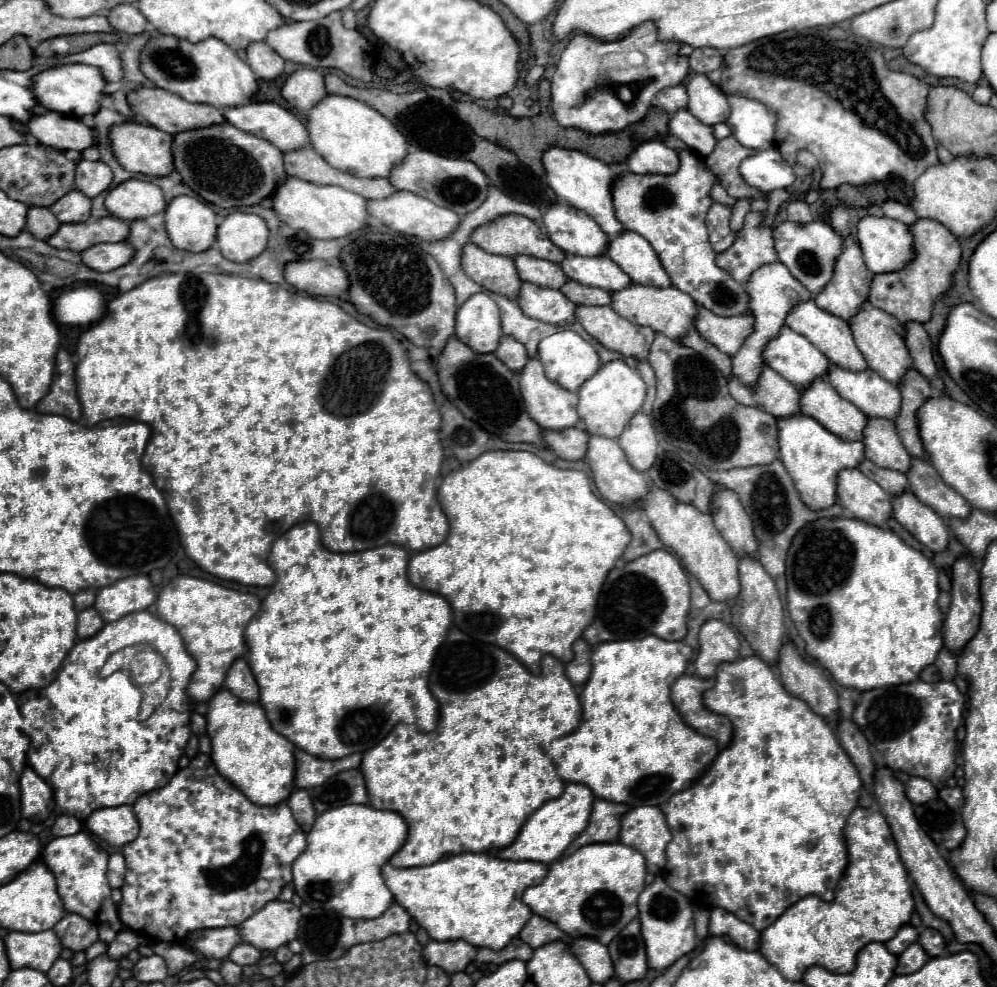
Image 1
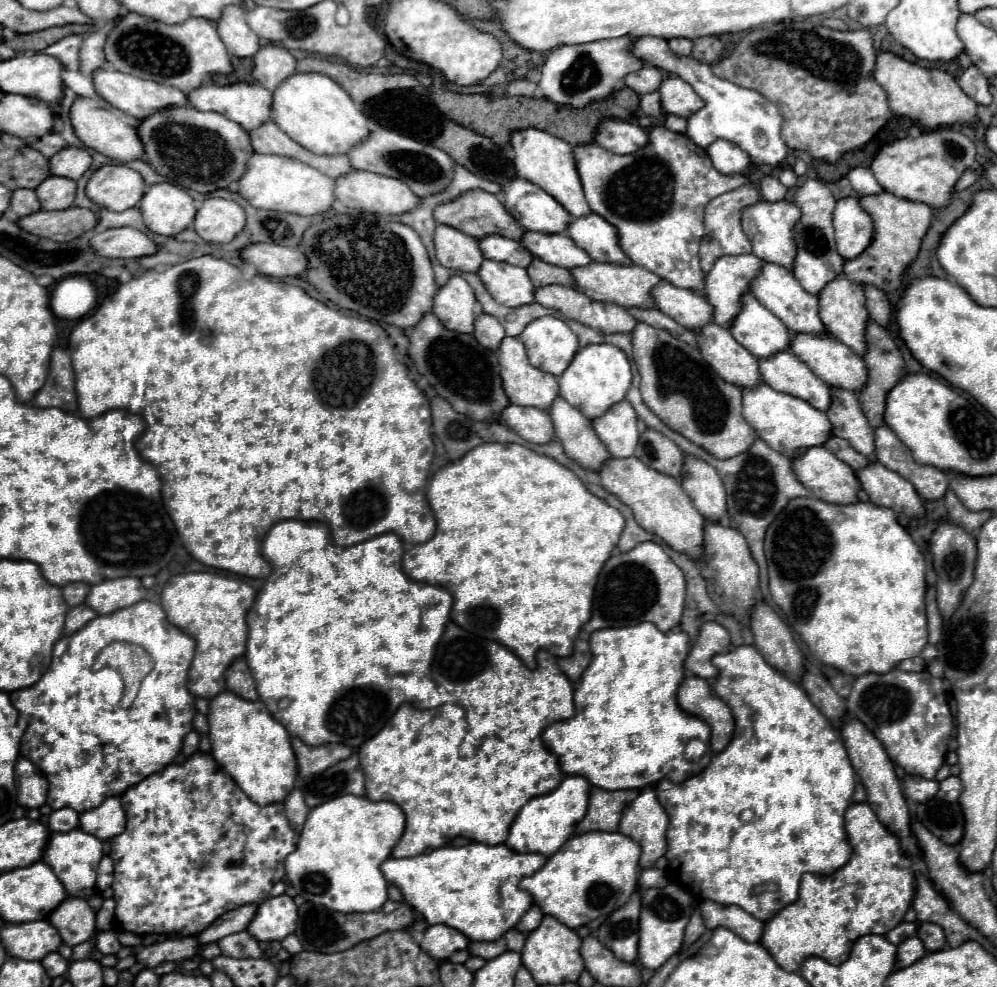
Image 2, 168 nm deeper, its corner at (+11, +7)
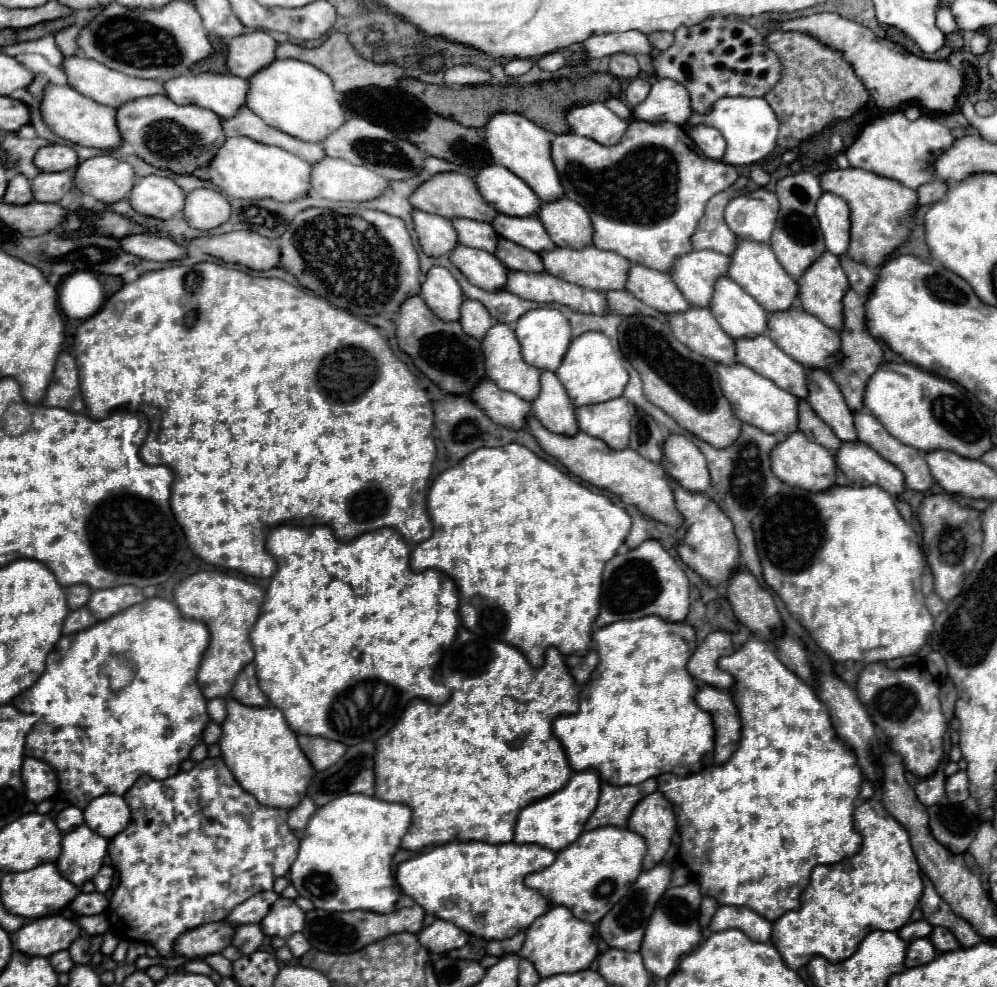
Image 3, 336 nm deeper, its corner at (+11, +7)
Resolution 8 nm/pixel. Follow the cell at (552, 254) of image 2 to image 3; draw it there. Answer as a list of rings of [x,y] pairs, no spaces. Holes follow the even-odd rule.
[[[498,213],[490,225],[504,239],[510,239],[534,253],[544,249],[554,249],[552,239],[548,237],[544,225],[540,225],[536,217],[510,217]]]

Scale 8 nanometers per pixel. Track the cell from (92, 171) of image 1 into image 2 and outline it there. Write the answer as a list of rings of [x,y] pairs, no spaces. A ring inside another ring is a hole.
[[[66,147],[50,159],[50,165],[52,165],[52,175],[68,177],[68,179],[78,181],[90,169],[92,157],[86,149]]]

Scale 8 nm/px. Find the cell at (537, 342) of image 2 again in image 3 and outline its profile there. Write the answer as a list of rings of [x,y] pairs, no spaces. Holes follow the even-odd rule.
[[[540,307],[540,309],[532,309],[532,311],[524,313],[516,321],[514,331],[516,331],[518,343],[520,343],[524,361],[542,371],[544,369],[556,371],[564,357],[564,349],[568,349],[568,341],[572,341],[572,331],[570,331],[568,319],[558,309],[550,309],[550,307]]]

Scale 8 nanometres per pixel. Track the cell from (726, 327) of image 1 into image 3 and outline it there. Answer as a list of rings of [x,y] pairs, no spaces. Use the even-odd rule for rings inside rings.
[[[632,263],[628,269],[626,291],[640,299],[644,305],[660,311],[660,313],[674,313],[688,309],[688,301],[680,297],[676,285],[672,285],[668,273],[650,269],[640,263]]]

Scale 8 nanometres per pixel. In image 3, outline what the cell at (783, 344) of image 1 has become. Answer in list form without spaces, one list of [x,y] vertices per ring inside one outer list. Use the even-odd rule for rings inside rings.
[[[730,277],[716,279],[708,309],[732,339],[766,331],[764,321],[768,321],[768,313]]]

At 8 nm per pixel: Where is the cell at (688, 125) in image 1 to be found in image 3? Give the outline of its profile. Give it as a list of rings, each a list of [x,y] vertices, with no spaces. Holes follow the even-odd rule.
[[[640,77],[632,79],[632,81],[626,85],[626,89],[624,89],[626,103],[628,103],[628,105],[638,105],[638,103],[644,101],[644,97],[648,95],[648,89],[650,89],[650,83],[648,83],[648,81],[644,81],[644,79],[640,79]]]

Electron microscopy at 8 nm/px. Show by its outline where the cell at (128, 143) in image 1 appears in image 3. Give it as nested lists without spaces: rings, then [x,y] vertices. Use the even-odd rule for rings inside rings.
[[[48,83],[44,89],[44,97],[40,103],[40,113],[44,123],[62,139],[96,149],[116,149],[120,145],[120,133],[116,129],[116,109],[108,105],[100,105],[94,99],[74,91],[68,85],[52,85]]]

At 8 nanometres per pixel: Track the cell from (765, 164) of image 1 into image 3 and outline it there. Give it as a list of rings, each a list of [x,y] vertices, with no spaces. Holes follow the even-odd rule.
[[[684,125],[684,131],[690,135],[690,139],[696,143],[696,147],[706,155],[712,157],[716,161],[722,159],[724,149],[726,149],[726,141],[720,135],[718,129],[710,127],[710,125]]]

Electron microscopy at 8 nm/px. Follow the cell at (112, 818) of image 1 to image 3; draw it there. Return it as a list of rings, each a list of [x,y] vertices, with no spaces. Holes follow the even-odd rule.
[[[102,795],[84,809],[86,825],[106,839],[118,835],[130,821],[130,807],[120,795]]]

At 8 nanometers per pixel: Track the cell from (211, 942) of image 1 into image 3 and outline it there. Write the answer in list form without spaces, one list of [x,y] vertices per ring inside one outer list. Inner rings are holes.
[[[262,891],[262,893],[256,893],[252,895],[248,901],[240,903],[226,919],[238,927],[238,925],[246,925],[246,923],[260,923],[268,909],[272,907],[272,903],[278,899],[280,895],[276,891]]]

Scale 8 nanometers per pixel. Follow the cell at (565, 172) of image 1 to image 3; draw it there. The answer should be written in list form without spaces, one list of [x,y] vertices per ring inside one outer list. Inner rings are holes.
[[[496,113],[484,125],[484,135],[492,161],[510,169],[542,201],[554,201],[556,197],[564,197],[564,189],[560,189],[560,179],[556,177],[556,169],[552,169],[552,157],[548,153],[552,137],[556,137],[554,133],[548,133],[520,113]]]

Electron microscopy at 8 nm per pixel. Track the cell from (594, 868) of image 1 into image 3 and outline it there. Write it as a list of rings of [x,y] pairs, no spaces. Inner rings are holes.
[[[598,827],[584,831],[572,845],[558,851],[550,867],[528,875],[526,885],[544,893],[548,901],[568,907],[574,917],[598,923],[600,917],[628,893],[628,885],[640,875],[644,853],[646,843],[638,833],[626,827]]]

